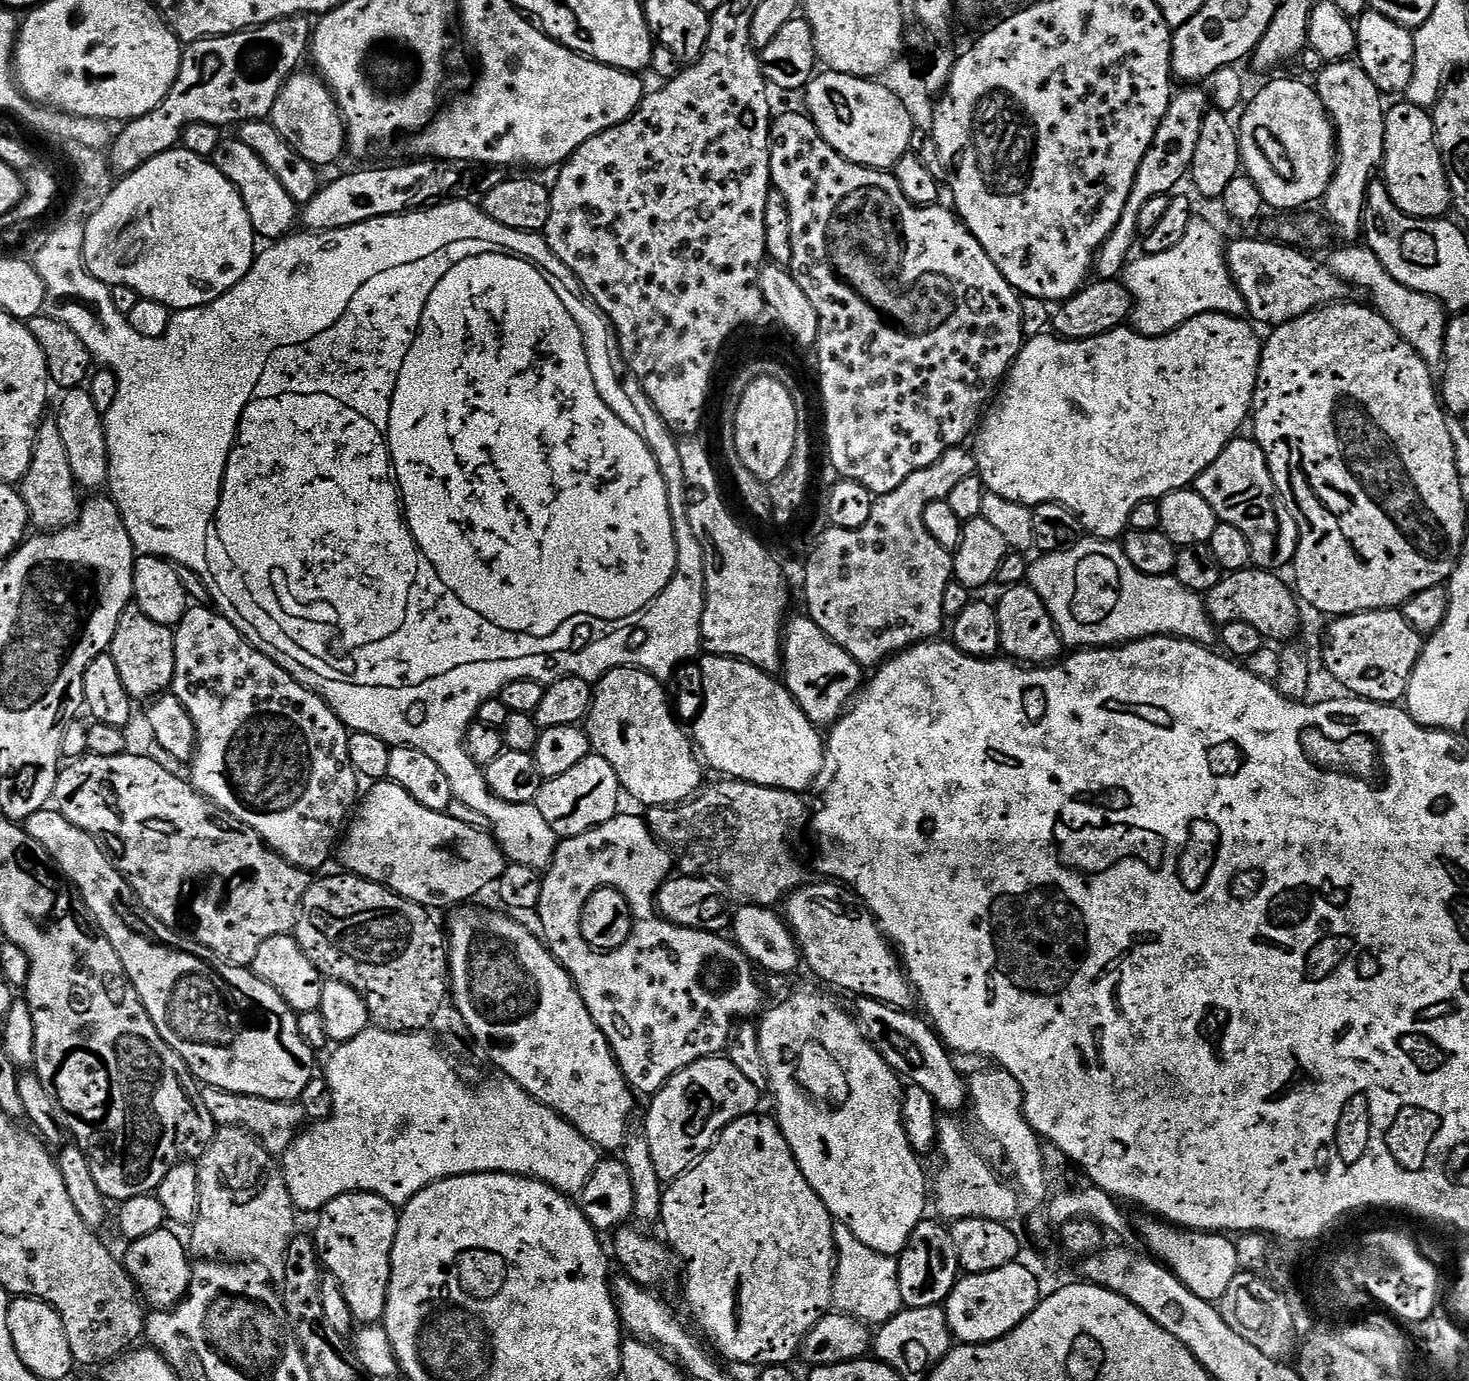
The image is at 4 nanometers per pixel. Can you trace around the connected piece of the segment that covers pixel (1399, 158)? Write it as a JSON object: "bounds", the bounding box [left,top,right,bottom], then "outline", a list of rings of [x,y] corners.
{"bounds":[1382,102,1452,220],"outline":[[[1401,102],[1385,111],[1384,121],[1386,142],[1382,180],[1388,185],[1390,198],[1408,216],[1424,220],[1447,217],[1452,208],[1452,191],[1448,185],[1448,170],[1436,145],[1436,127],[1429,109]]]}

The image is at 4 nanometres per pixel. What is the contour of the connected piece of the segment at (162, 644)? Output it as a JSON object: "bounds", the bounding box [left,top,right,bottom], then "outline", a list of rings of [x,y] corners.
{"bounds":[110,606,176,701],"outline":[[[129,606],[118,622],[110,654],[118,666],[118,674],[122,674],[122,684],[133,701],[147,701],[171,689],[172,679],[176,676],[176,637],[169,625],[154,622],[139,608]]]}

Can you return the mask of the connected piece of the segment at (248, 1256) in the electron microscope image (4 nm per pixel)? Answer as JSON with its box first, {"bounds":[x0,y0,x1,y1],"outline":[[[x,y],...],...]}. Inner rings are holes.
{"bounds":[191,1127,298,1281],"outline":[[[221,1127],[212,1140],[208,1151],[198,1161],[200,1170],[200,1208],[199,1217],[191,1230],[191,1253],[200,1260],[208,1262],[247,1262],[262,1267],[273,1281],[283,1281],[284,1260],[296,1228],[298,1209],[292,1203],[290,1190],[286,1188],[286,1178],[281,1161],[260,1143],[259,1137],[245,1128]]]}

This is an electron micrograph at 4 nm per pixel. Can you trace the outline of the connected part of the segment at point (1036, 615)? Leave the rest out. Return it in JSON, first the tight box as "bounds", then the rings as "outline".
{"bounds":[998,582,1062,666],"outline":[[[1021,582],[1008,588],[998,599],[998,630],[1000,647],[1005,657],[1024,666],[1048,666],[1059,661],[1062,656],[1062,641],[1050,610],[1038,598],[1038,594],[1027,583]]]}

